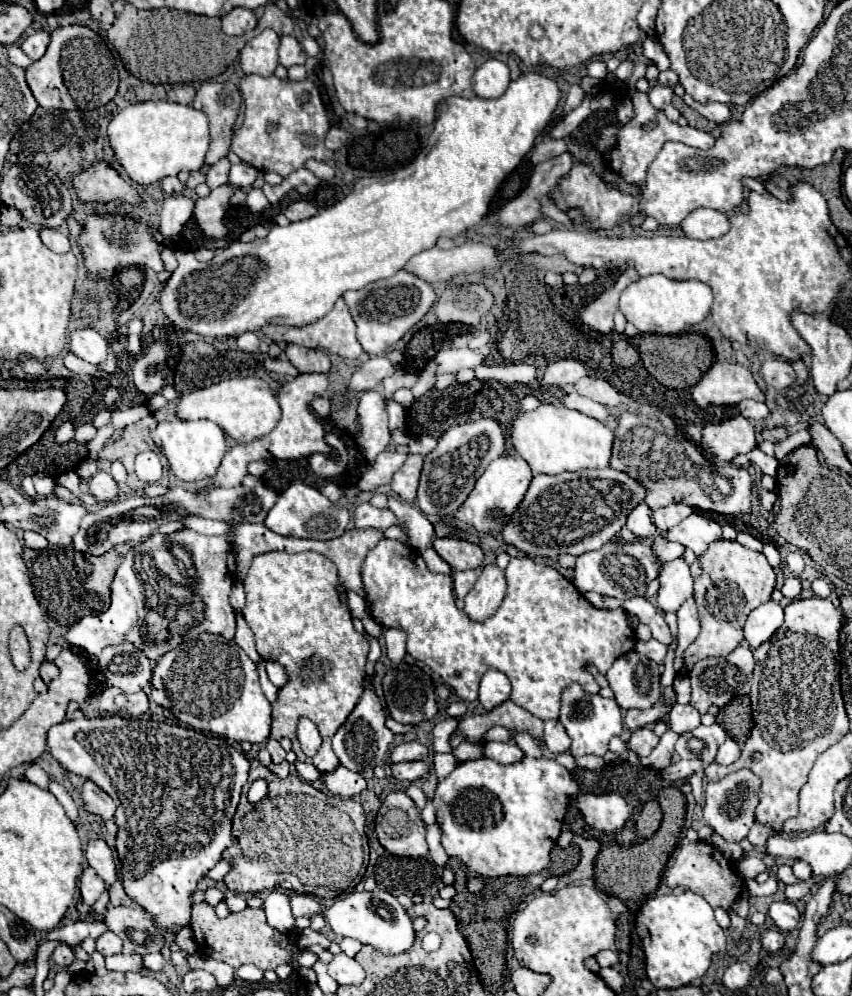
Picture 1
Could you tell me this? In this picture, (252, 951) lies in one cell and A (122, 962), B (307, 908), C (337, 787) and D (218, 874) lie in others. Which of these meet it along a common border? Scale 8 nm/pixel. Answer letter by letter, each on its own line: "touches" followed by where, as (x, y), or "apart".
A: apart
B: apart
C: apart
D: apart

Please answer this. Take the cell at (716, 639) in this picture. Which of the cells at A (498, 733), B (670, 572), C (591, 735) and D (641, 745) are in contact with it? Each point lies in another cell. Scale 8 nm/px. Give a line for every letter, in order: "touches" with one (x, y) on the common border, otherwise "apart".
A: apart
B: touches (692, 587)
C: apart
D: apart

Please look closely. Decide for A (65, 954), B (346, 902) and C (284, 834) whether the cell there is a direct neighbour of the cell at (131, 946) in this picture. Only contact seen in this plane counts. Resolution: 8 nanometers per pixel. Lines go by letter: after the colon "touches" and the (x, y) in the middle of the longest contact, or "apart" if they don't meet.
A: apart
B: apart
C: apart

